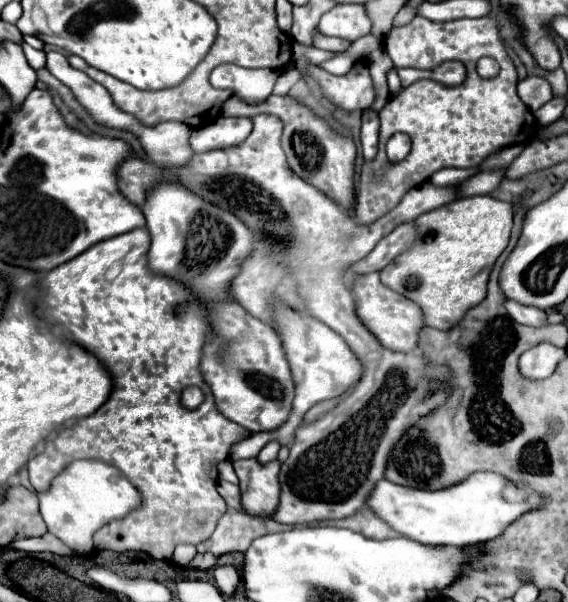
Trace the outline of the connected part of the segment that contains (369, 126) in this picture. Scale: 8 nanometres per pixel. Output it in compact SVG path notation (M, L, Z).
M363 110L361 114L361 144L365 160L373 160L377 154L377 142L379 142L379 116L375 110Z

